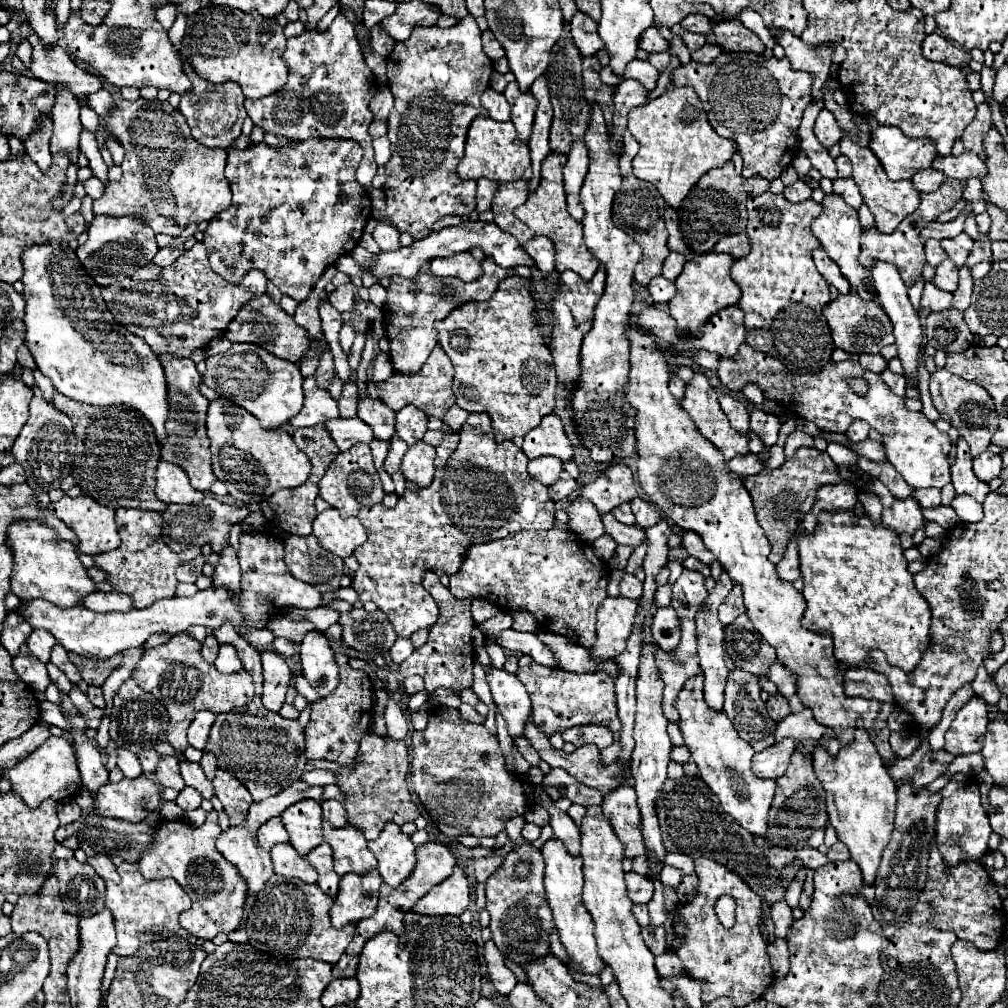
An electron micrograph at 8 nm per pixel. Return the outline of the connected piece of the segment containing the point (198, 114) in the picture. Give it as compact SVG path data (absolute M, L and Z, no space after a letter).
M185 64L185 74L191 78L193 88L189 94L181 96L179 110L191 126L191 136L197 142L211 146L211 148L225 148L225 150L231 148L233 142L241 136L241 126L243 126L243 120L247 118L247 112L243 108L245 96L241 92L241 86L237 86L235 82L227 82L227 84L217 86L209 80L199 78L189 64Z

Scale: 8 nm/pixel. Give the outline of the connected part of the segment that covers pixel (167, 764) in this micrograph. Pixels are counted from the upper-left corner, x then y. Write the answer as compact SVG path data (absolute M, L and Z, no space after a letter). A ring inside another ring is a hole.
M161 756L155 778L165 788L173 788L177 792L181 792L185 788L185 782L183 782L181 772L179 772L179 760L175 756Z

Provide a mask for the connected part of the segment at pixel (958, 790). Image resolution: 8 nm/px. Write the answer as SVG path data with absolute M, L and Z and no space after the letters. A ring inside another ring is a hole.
M953 774L949 778L949 782L945 784L945 788L941 790L941 806L937 812L937 848L943 856L943 862L947 868L953 868L961 862L967 860L981 860L987 852L987 840L991 834L991 826L989 826L989 818L987 812L981 806L981 796L979 796L979 784L973 776L969 774Z

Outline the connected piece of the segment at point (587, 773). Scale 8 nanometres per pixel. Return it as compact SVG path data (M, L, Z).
M529 720L525 726L525 738L531 742L531 746L541 754L541 758L553 766L563 768L569 774L573 774L581 784L587 784L591 788L599 788L603 794L611 792L617 786L617 774L621 774L621 766L617 762L603 766L599 764L599 750L597 746L581 746L573 754L565 754L563 750L555 750L545 734L541 734L533 722Z

